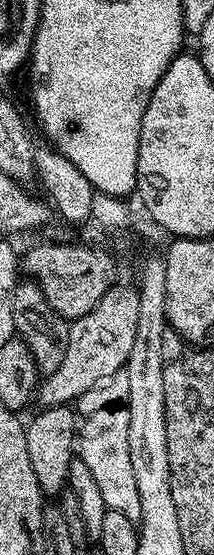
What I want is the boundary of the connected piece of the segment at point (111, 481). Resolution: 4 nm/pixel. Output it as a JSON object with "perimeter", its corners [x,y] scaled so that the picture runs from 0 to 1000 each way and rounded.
{"perimeter":[[[491,732],[383,757],[360,777],[360,820],[416,838],[416,852],[453,867],[472,881],[472,895],[491,895],[505,921],[584,924],[584,932],[645,939],[659,932],[659,895],[640,895],[640,859],[621,859],[621,838],[603,831],[603,744],[589,732]]]}

